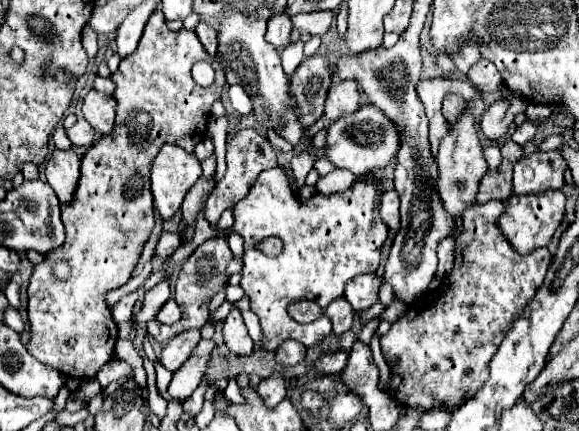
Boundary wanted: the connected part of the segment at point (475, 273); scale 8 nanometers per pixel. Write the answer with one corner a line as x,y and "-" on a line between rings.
499,200
473,204
463,212
461,228
455,238
453,270
445,276
435,292
409,304
405,314
391,326
387,334
381,336
381,350
389,362
389,378
383,390
401,406
423,410
441,408
447,412
457,410
465,398
471,398
481,388
481,382
485,382
485,376
489,376
489,360
497,352
513,322
523,314
523,308
541,288
551,264
549,250
535,250
527,256
517,254
509,242
505,242
505,236
497,232
497,226
493,226
493,218
497,218
497,214
501,214

